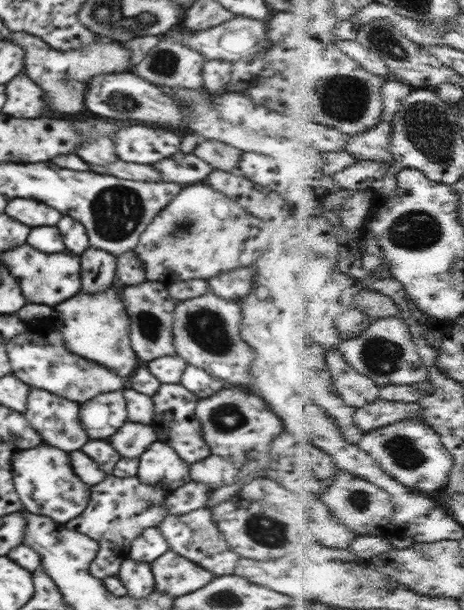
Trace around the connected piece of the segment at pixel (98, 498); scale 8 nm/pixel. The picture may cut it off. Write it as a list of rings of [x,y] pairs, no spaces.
[[[108,475],[99,484],[90,487],[90,498],[79,516],[66,522],[65,528],[92,538],[98,544],[98,552],[90,564],[90,574],[97,579],[117,576],[121,563],[128,558],[129,548],[143,529],[157,527],[169,515],[163,507],[172,491],[161,484],[143,483],[137,475],[117,477]]]

